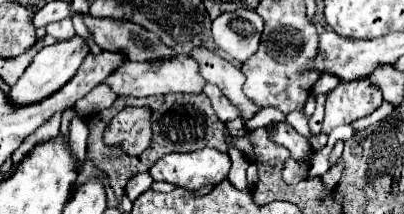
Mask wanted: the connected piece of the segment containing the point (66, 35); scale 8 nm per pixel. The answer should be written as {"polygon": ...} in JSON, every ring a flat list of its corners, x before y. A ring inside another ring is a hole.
{"polygon":[[66,17,66,19,58,21,58,23,46,25,46,33,52,35,56,41,68,41,68,39,72,39,76,35,74,25,72,25,72,17]]}

